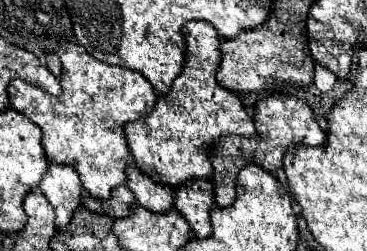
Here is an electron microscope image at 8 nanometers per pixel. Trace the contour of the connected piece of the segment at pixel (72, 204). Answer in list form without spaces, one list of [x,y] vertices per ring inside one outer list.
[[[51,164],[47,174],[43,176],[39,188],[55,210],[57,232],[65,232],[75,210],[81,206],[83,186],[81,186],[79,174],[69,166]]]

